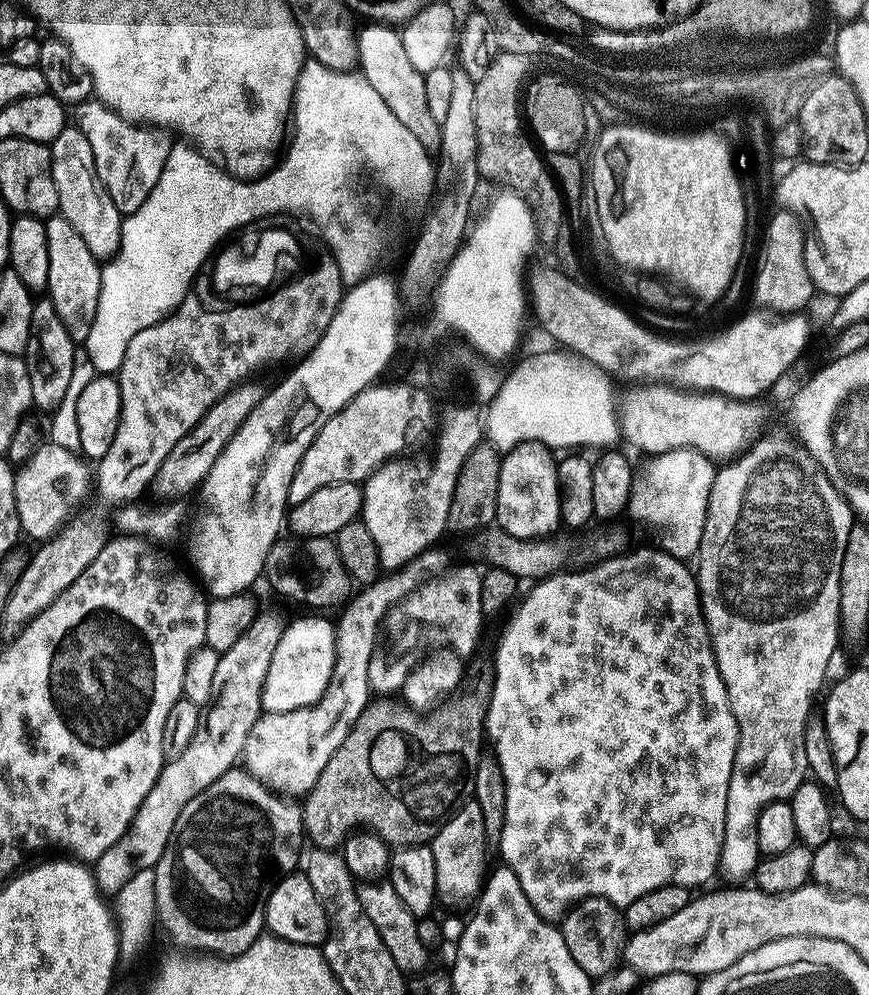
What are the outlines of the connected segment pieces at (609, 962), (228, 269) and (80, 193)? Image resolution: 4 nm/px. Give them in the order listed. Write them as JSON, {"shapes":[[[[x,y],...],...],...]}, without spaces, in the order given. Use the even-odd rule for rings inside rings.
{"shapes":[[[[592,896],[589,900],[582,900],[572,905],[559,925],[559,930],[564,936],[574,962],[578,962],[578,966],[582,966],[582,970],[590,978],[609,976],[621,967],[625,959],[624,949],[628,945],[630,929],[624,923],[621,909],[616,905],[597,896]]],[[[280,228],[270,229],[257,242],[256,249],[253,252],[244,253],[240,248],[228,248],[224,253],[222,252],[215,257],[215,260],[217,260],[216,269],[212,272],[212,284],[216,287],[217,294],[225,296],[228,299],[225,301],[231,302],[233,305],[246,304],[253,300],[258,300],[261,296],[269,292],[274,292],[276,289],[281,288],[283,284],[287,284],[289,280],[293,279],[301,271],[300,244],[290,233],[283,232]]],[[[65,126],[62,134],[58,134],[58,138],[52,140],[50,147],[52,149],[54,190],[58,190],[59,215],[64,216],[66,222],[70,222],[70,226],[74,226],[74,230],[78,230],[78,238],[82,238],[86,250],[90,250],[90,254],[96,257],[97,261],[108,262],[112,260],[120,251],[122,217],[118,206],[114,206],[114,198],[110,198],[106,186],[102,186],[102,182],[98,178],[94,166],[94,150],[90,150],[90,138],[86,138],[86,134],[79,126]]]]}

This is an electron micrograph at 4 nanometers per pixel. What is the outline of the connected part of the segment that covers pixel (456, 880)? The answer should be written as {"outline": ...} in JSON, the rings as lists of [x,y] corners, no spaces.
{"outline":[[[475,802],[465,803],[464,809],[454,814],[454,818],[450,818],[442,830],[438,830],[430,847],[434,854],[436,894],[441,905],[444,903],[460,908],[463,904],[471,905],[479,897],[490,872],[489,840],[490,837],[484,832],[482,806]]]}

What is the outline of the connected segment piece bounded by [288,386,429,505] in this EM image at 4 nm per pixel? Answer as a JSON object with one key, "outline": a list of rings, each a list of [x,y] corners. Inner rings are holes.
{"outline":[[[375,386],[363,388],[338,414],[318,430],[314,442],[302,454],[288,491],[289,505],[304,502],[322,486],[342,482],[364,482],[391,456],[401,453],[415,428],[428,420],[429,397],[409,388]]]}

